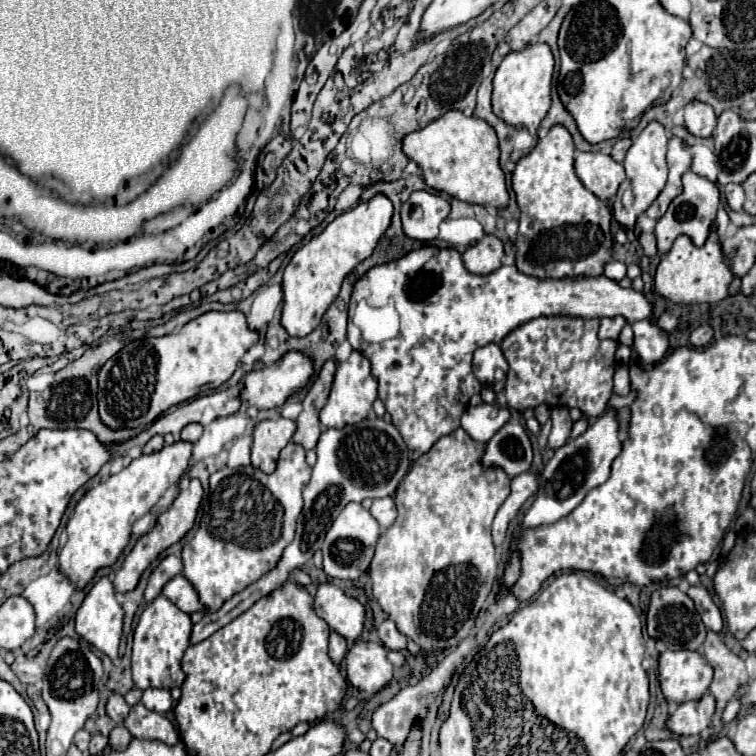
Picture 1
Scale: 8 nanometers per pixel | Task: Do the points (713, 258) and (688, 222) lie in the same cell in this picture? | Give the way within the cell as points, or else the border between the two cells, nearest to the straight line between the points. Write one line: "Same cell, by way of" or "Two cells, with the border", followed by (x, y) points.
Two cells, with the border (661, 257), (671, 250), (675, 239), (681, 235), (687, 235), (687, 237), (691, 238), (693, 245), (702, 247), (708, 241), (713, 225)

